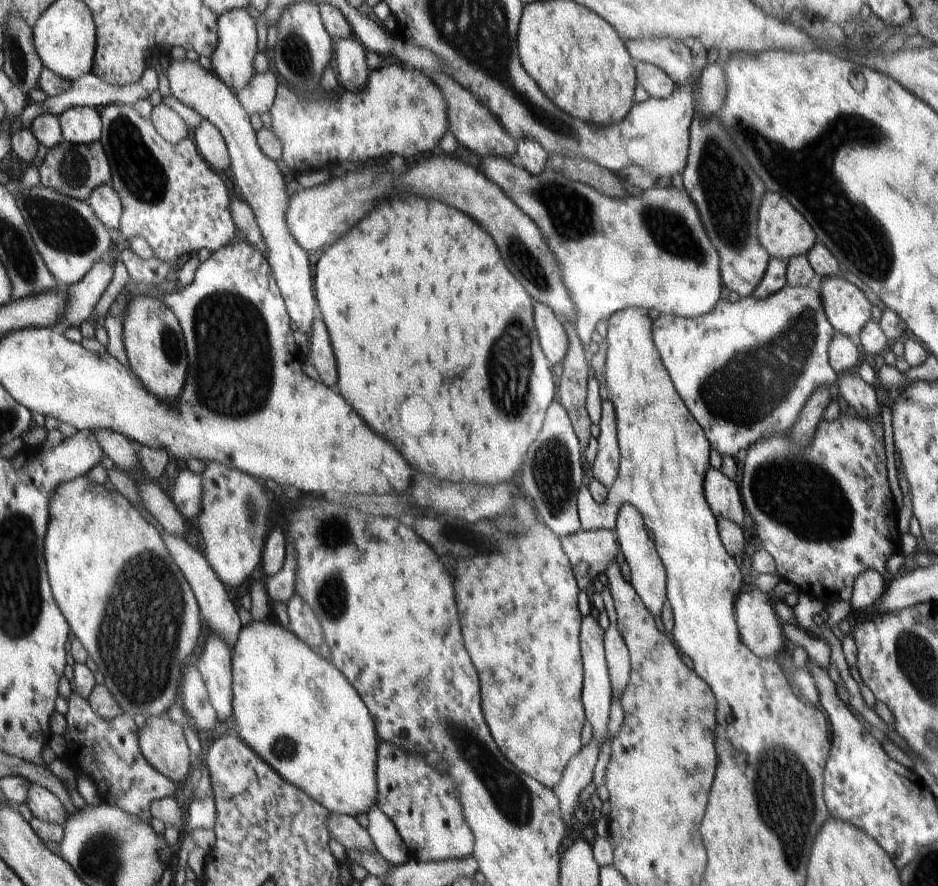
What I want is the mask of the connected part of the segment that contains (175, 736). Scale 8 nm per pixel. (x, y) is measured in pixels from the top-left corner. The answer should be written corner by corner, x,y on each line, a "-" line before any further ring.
166,714
147,717
144,726
138,728
138,746
148,764
174,783
185,780
192,771
190,747
188,747
182,725
172,721

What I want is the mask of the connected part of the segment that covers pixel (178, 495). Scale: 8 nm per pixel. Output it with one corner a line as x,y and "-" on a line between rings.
182,470
172,486
171,499
185,519
196,518
201,510
201,475

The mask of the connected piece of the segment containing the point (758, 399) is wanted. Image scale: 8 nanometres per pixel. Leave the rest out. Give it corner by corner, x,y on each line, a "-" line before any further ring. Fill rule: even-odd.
786,283
784,288
766,296
764,300
748,296
732,303
720,298
716,302
716,306
712,308
712,312
696,316
695,319
661,313
660,317
654,320
654,324
652,324
654,346
656,346
656,350
658,350
660,358
662,358
666,372
670,375
678,396
682,398
682,402
690,411
692,418
702,427
706,438
710,441
711,450
717,450
721,456
730,456
730,458
735,458
742,448
747,450
747,448
750,448
752,444
756,444
760,439
770,438
770,436
784,438
787,430
794,424
798,414
800,414
800,410
804,408
804,404
806,404
806,401
812,394
820,386
830,386
830,384
836,382
836,378
838,378
837,372
828,362
828,344
830,344
834,332
835,328
828,322
826,314
824,314
820,293
815,284
790,286
790,284

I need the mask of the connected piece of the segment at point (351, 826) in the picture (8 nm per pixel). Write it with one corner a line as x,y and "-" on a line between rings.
337,813
328,814
326,818
326,828
330,838
338,840
345,850
359,850
360,852
378,852
370,834
366,832
356,817

